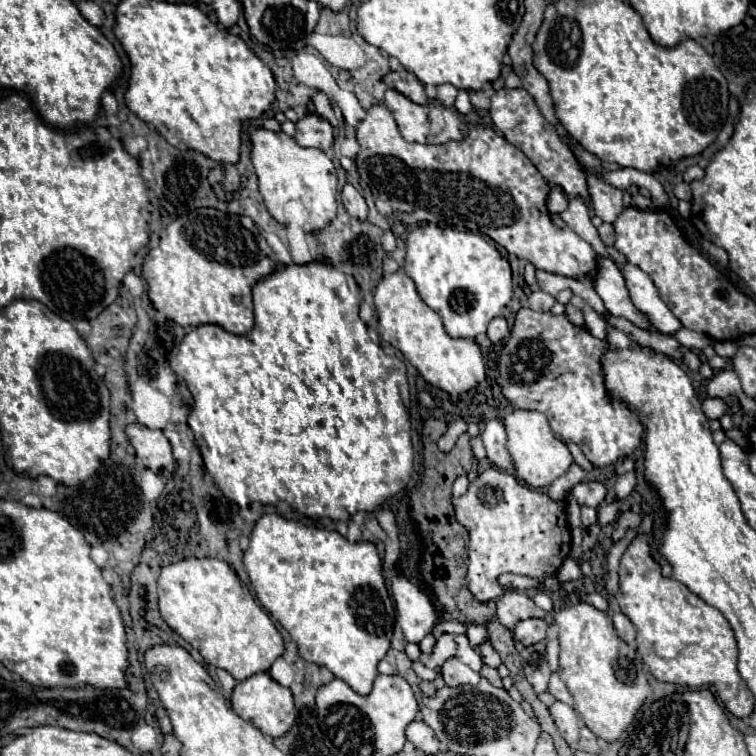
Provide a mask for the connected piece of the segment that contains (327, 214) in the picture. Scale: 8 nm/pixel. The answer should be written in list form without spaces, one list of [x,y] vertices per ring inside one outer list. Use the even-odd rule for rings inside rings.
[[[248,127],[250,137],[250,159],[258,175],[260,195],[264,197],[270,215],[282,223],[304,223],[306,233],[324,229],[328,221],[336,217],[336,169],[332,159],[320,149],[300,147],[292,137],[278,131],[268,131],[264,127]]]

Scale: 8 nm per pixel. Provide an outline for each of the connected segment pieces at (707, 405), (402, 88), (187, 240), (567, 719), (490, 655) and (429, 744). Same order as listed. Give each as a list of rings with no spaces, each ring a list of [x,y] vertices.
[[[708,397],[708,399],[702,401],[702,409],[704,409],[708,419],[720,419],[724,413],[730,411],[730,407],[732,407],[732,401],[718,399],[718,397],[714,397],[714,399]]]
[[[392,71],[384,77],[384,83],[396,91],[400,91],[402,95],[410,97],[414,103],[420,103],[420,105],[426,105],[426,93],[424,93],[424,85],[418,81],[416,75],[408,73],[408,71]]]
[[[196,209],[184,217],[178,217],[166,227],[166,235],[160,239],[158,247],[152,249],[144,259],[142,275],[148,283],[148,297],[152,305],[174,323],[182,327],[214,323],[224,327],[228,333],[246,335],[254,325],[252,285],[270,275],[280,265],[272,257],[274,251],[250,217],[222,213],[218,209]]]
[[[556,701],[550,705],[550,715],[554,717],[554,723],[560,731],[560,735],[566,739],[568,745],[576,745],[578,743],[578,729],[580,729],[580,721],[578,715],[572,707]]]
[[[489,641],[482,643],[482,647],[480,647],[480,655],[482,655],[482,661],[484,661],[484,664],[486,665],[492,665],[492,667],[496,668],[502,664],[500,656]]]
[[[420,719],[412,721],[406,729],[406,737],[408,741],[412,741],[420,751],[424,751],[426,755],[436,755],[440,751],[440,741],[436,737],[436,733]]]

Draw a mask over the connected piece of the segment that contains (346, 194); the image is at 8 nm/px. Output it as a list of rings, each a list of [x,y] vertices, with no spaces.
[[[346,183],[346,185],[342,187],[342,205],[344,205],[344,209],[346,209],[352,217],[356,217],[356,219],[360,219],[360,221],[366,221],[368,205],[366,205],[364,197],[362,197],[350,183]]]

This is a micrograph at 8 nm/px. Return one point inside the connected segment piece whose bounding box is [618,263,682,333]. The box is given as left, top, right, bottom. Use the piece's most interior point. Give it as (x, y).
(643, 293)

